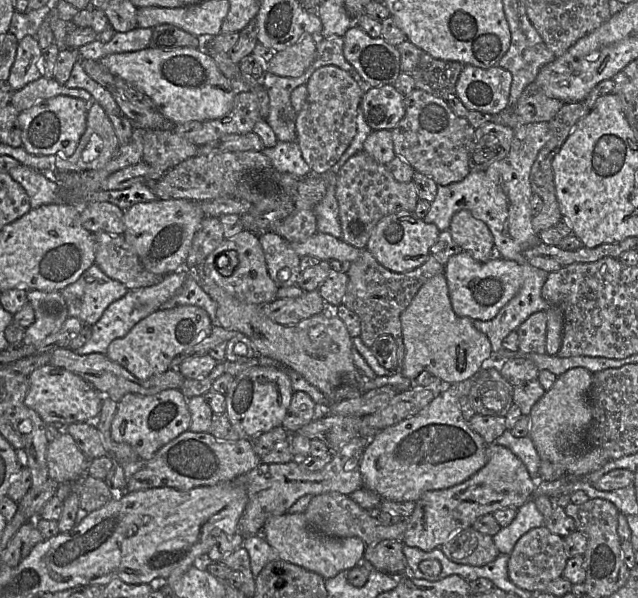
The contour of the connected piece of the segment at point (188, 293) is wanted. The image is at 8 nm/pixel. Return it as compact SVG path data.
M187 270L187 277L181 289L172 298L163 303L159 309L172 309L184 305L194 305L202 308L209 315L212 325L218 326L216 319L217 305L200 287L196 280L195 272L192 270Z

